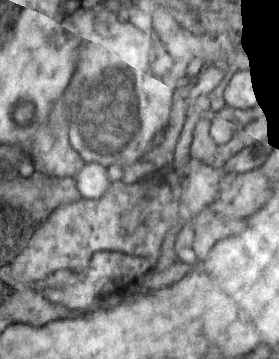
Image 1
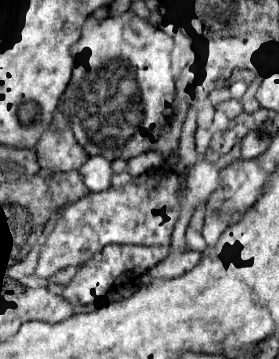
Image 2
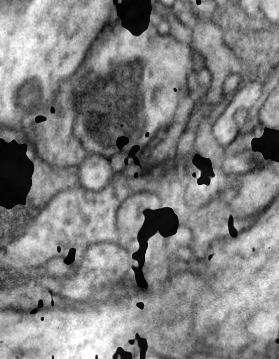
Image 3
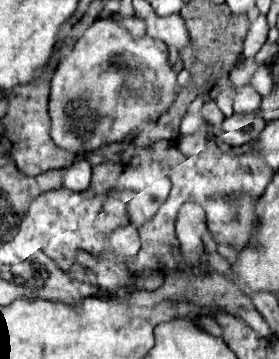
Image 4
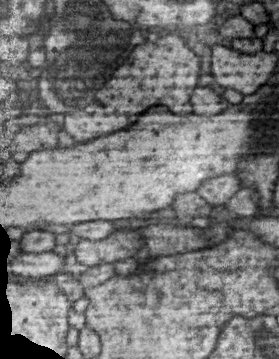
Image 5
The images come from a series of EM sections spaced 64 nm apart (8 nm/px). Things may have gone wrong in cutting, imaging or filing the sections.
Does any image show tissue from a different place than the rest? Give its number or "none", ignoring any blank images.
5

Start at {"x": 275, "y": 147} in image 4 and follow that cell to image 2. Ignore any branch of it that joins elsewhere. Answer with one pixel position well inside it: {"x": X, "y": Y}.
{"x": 241, "y": 183}

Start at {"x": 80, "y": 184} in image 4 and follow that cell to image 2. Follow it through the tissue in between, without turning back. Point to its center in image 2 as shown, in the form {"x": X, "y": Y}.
{"x": 96, "y": 173}

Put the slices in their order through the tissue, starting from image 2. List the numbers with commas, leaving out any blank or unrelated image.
2, 1, 3, 4

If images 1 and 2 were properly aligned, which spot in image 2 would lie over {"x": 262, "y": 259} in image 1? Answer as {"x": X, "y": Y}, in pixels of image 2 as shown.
{"x": 274, "y": 242}

